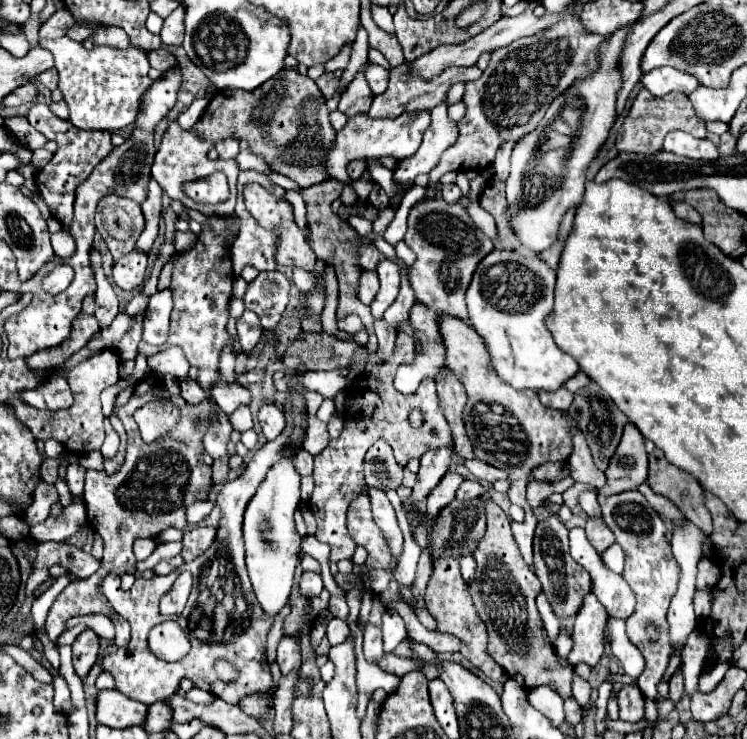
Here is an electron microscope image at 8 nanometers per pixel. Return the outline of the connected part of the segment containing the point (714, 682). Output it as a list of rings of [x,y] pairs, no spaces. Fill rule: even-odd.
[[[716,664],[710,672],[706,672],[706,674],[698,680],[698,690],[700,690],[700,692],[712,692],[712,690],[720,684],[720,680],[724,678],[726,670],[728,670],[728,666]]]

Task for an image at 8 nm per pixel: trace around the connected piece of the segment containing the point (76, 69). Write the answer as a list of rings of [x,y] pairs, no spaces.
[[[67,35],[54,39],[41,39],[39,45],[50,48],[54,54],[55,68],[60,74],[60,92],[70,108],[68,120],[80,130],[108,130],[118,132],[136,120],[140,110],[140,98],[152,84],[148,78],[148,58],[138,48],[92,48],[87,50],[81,43]]]

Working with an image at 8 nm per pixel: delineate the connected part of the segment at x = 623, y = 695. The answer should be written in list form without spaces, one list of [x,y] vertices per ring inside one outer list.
[[[624,686],[618,692],[618,704],[620,704],[620,720],[640,722],[644,718],[644,696],[640,694],[638,686]]]

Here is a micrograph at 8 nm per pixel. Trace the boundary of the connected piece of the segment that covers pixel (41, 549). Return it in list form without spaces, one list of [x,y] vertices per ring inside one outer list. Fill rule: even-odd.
[[[40,542],[36,546],[34,572],[28,580],[28,592],[34,592],[50,576],[48,568],[54,564],[68,568],[78,578],[88,578],[94,568],[100,568],[102,562],[94,560],[90,554],[68,542]]]

